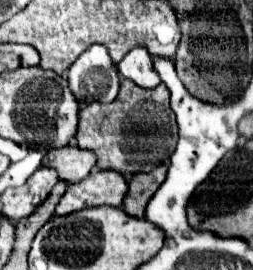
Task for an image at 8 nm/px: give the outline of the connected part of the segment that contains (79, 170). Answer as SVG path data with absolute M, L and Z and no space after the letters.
M68 144L62 148L50 148L42 164L56 168L60 180L64 182L80 182L96 166L96 154L82 150L76 144Z

